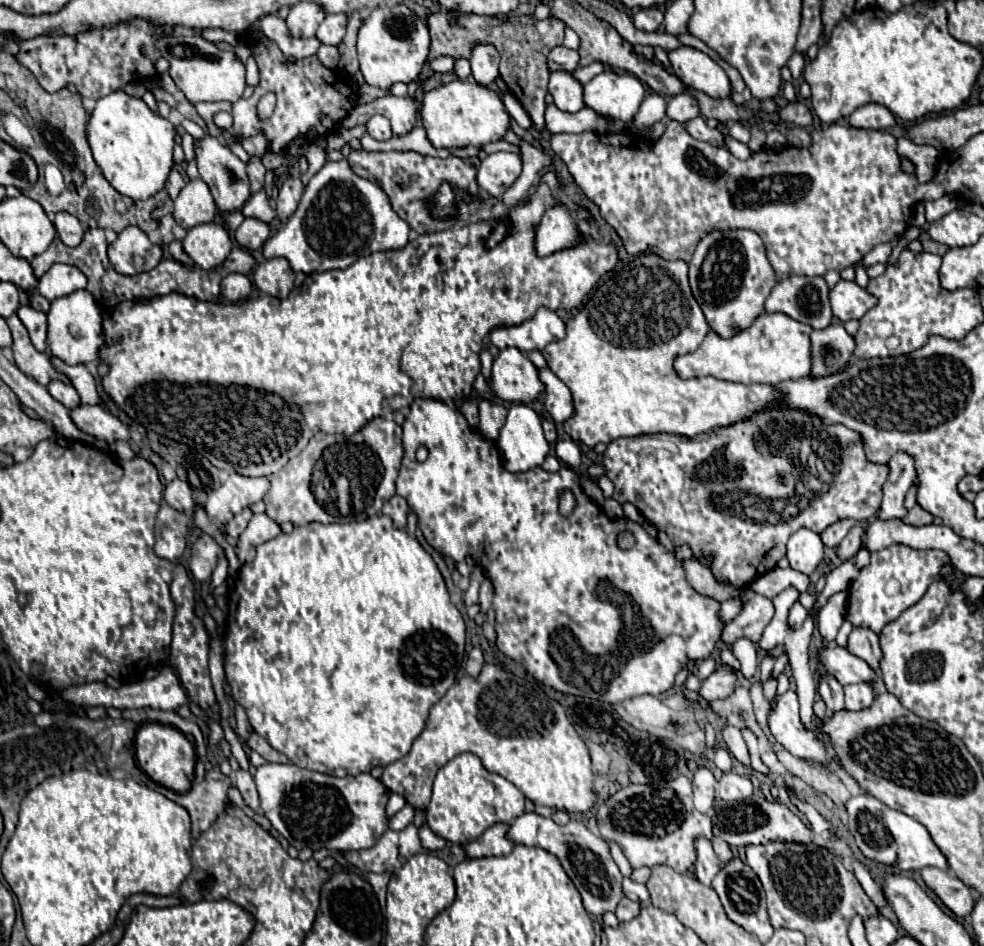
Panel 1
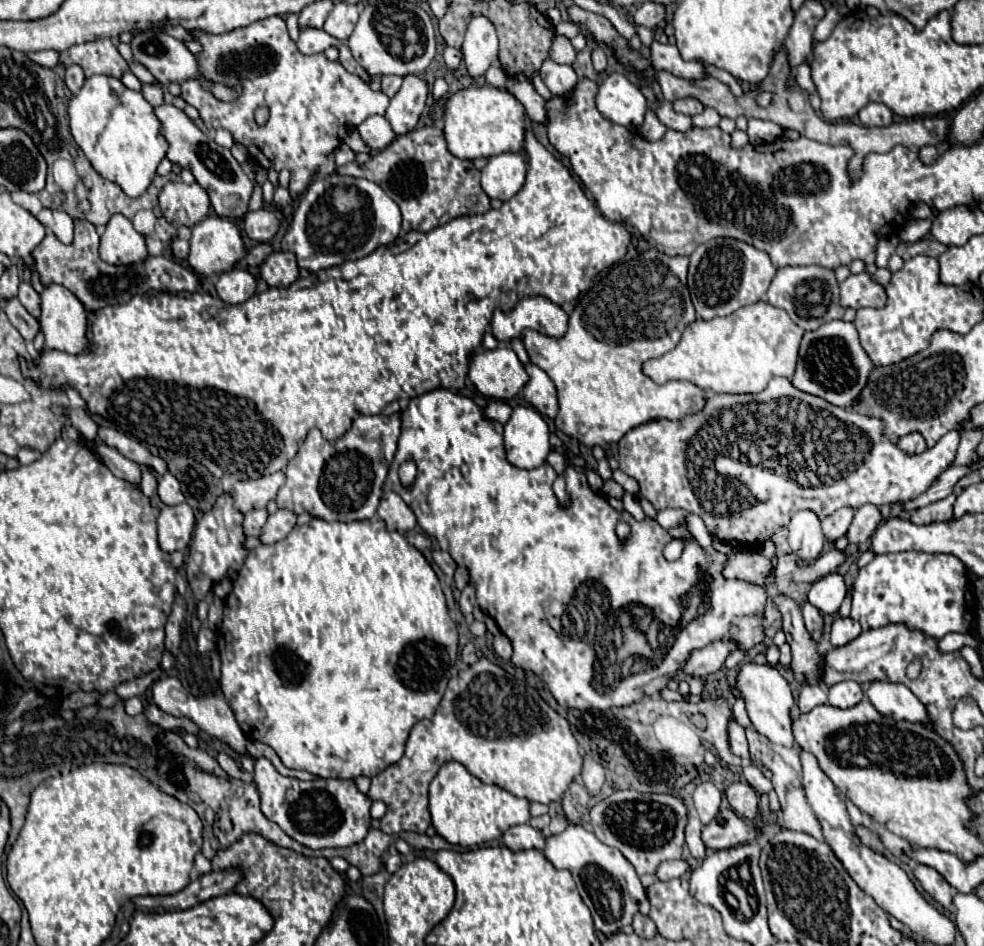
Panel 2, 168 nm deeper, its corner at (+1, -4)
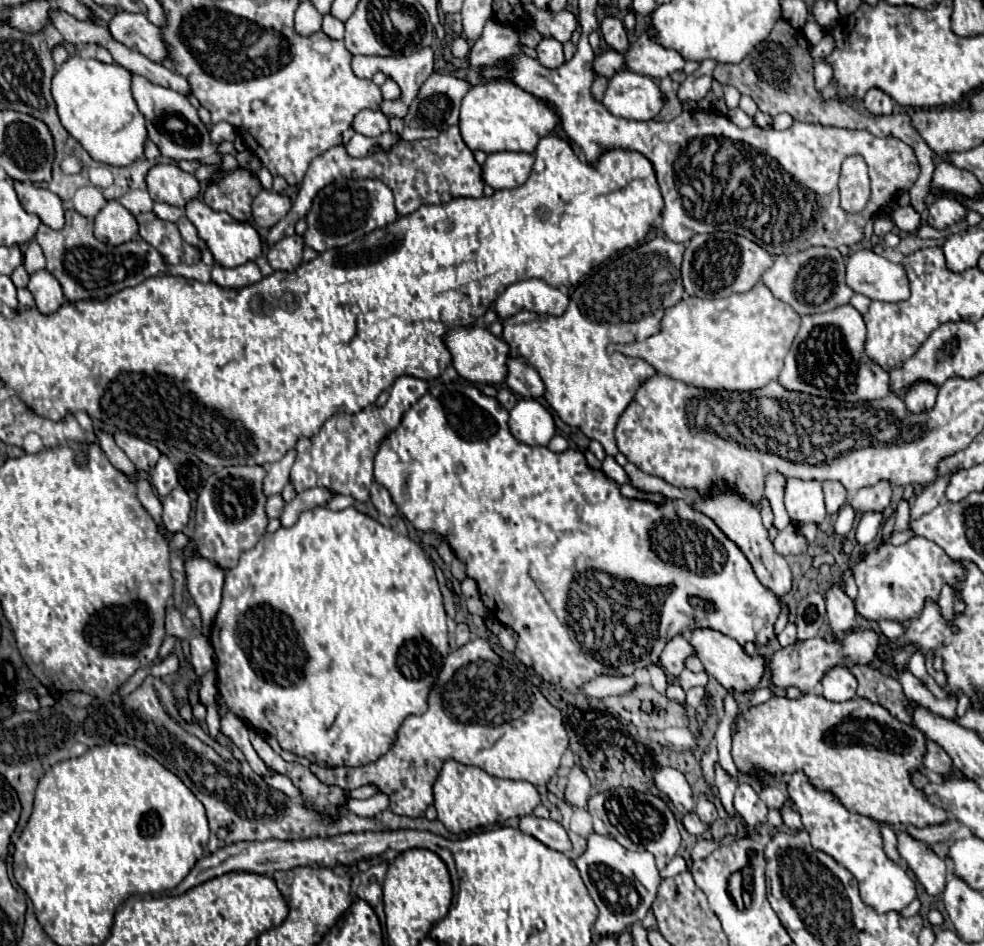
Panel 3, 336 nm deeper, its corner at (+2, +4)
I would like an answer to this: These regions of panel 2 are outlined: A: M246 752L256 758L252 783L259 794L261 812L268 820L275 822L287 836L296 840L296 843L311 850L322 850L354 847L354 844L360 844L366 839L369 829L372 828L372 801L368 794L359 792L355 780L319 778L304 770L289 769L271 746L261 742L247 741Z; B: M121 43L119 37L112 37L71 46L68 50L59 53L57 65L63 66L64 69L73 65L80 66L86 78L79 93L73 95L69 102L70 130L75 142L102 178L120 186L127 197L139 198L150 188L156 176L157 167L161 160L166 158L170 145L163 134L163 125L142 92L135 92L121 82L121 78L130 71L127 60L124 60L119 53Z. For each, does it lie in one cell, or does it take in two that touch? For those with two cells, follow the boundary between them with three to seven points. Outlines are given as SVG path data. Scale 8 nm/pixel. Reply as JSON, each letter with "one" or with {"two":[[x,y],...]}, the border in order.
{"A":{"two":[[256,759],[258,757],[265,757],[282,775],[305,780],[315,778]]},"B":{"two":[[86,78],[91,75],[101,74],[120,80]]}}

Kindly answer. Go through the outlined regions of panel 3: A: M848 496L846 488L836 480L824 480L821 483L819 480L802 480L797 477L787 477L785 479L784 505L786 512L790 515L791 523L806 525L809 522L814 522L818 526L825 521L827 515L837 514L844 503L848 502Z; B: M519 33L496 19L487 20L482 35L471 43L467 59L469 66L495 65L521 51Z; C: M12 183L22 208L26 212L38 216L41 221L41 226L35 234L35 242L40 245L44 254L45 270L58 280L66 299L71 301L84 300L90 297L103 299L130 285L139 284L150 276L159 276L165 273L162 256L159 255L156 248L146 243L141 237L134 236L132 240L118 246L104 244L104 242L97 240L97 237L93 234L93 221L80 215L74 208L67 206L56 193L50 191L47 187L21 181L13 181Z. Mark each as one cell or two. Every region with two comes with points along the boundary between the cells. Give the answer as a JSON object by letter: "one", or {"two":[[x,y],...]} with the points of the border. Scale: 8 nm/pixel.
{"A":{"two":[[822,483],[824,507],[827,514]]},"B":"one","C":{"two":[[66,205],[64,209],[64,222],[60,229],[53,229],[43,222],[41,223]]}}

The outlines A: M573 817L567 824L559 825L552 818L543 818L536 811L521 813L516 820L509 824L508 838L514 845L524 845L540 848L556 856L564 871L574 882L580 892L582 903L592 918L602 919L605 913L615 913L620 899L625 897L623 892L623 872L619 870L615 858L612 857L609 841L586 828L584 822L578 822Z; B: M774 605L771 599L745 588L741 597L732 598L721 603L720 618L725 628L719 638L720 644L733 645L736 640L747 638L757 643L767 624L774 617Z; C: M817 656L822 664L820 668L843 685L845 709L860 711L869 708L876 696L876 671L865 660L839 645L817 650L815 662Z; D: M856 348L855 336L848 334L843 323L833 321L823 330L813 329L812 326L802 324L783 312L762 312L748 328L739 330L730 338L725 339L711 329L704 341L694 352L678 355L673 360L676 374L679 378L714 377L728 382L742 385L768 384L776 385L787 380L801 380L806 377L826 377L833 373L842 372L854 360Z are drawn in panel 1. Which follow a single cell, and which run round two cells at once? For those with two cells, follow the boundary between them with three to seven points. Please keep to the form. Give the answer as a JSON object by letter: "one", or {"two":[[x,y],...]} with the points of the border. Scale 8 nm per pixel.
{"A":"one","B":{"two":[[742,597],[744,601],[743,607],[725,623]]},"C":{"two":[[843,685],[866,682],[873,686]]},"D":{"two":[[812,328],[809,334],[809,356],[811,362],[809,376]]}}

